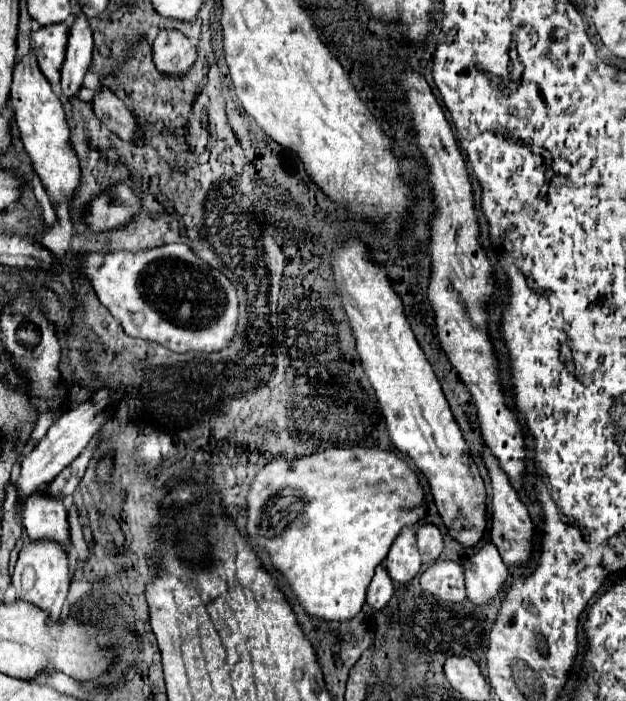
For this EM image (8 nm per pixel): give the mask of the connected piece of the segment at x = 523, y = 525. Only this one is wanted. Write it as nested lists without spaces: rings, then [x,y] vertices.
[[[487,446],[483,448],[483,462],[485,462],[485,468],[491,478],[491,530],[489,530],[491,542],[497,546],[497,550],[507,566],[511,566],[511,564],[521,566],[529,558],[529,552],[531,552],[533,522],[529,518],[525,504],[519,500],[517,490],[509,482],[507,474],[501,470],[499,460],[493,456],[493,452]]]

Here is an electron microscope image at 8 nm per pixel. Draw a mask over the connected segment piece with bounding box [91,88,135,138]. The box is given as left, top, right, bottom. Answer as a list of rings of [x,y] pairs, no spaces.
[[[101,88],[93,102],[93,112],[95,116],[109,128],[115,130],[117,136],[121,138],[135,138],[133,134],[133,114],[131,110],[109,90],[109,88]]]

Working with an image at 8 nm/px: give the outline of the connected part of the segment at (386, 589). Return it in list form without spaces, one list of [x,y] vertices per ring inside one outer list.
[[[377,566],[377,572],[367,588],[367,604],[373,610],[381,610],[389,598],[393,596],[393,580],[389,578],[389,572],[385,570],[385,566]]]

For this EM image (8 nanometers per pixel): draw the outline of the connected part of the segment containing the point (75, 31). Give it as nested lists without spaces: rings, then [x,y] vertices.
[[[75,12],[73,24],[69,30],[67,54],[61,70],[61,92],[63,96],[75,96],[81,88],[83,76],[91,64],[93,52],[93,34],[83,12]]]

